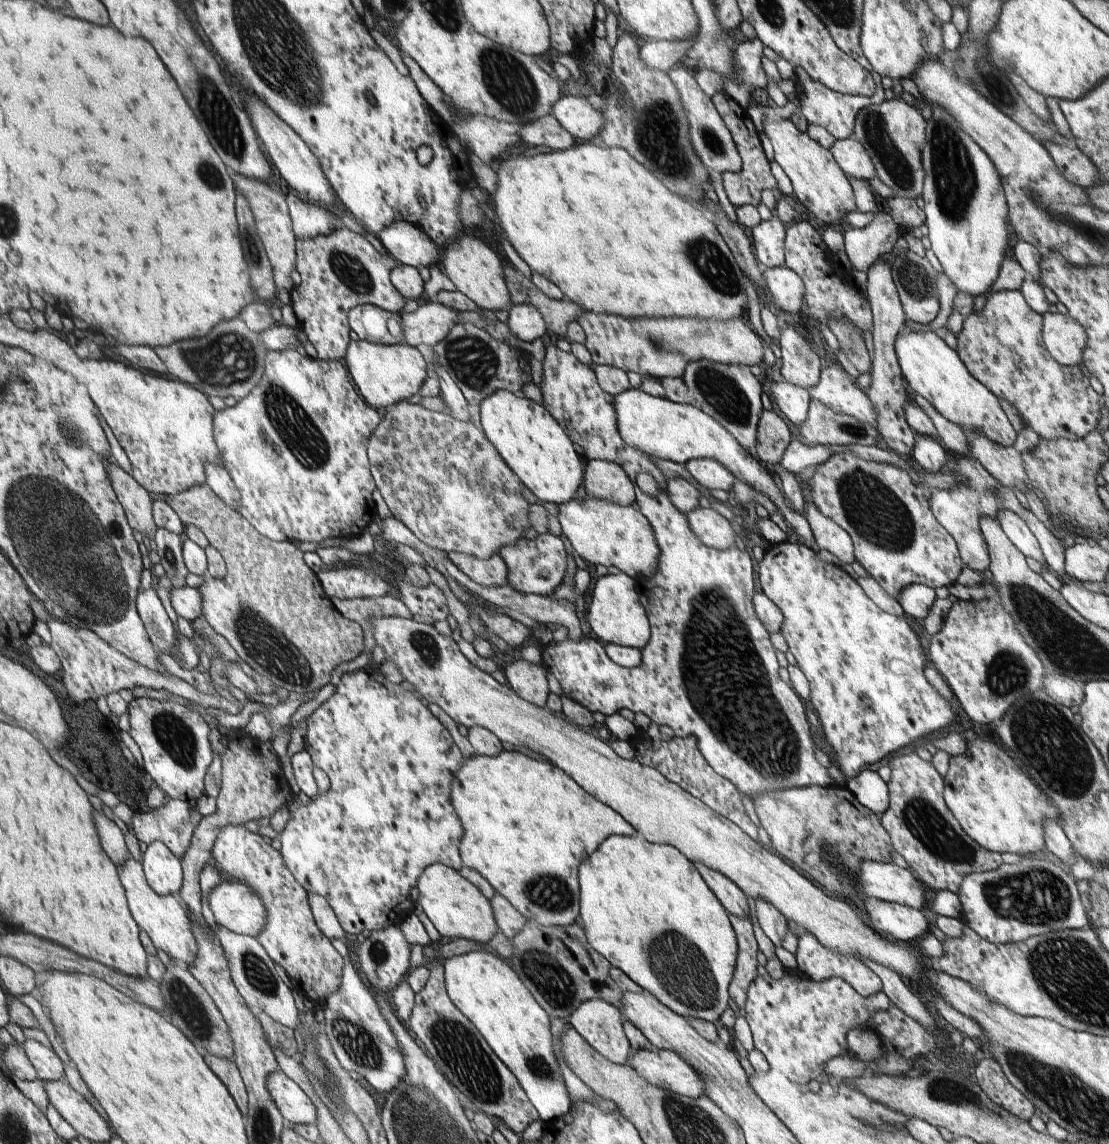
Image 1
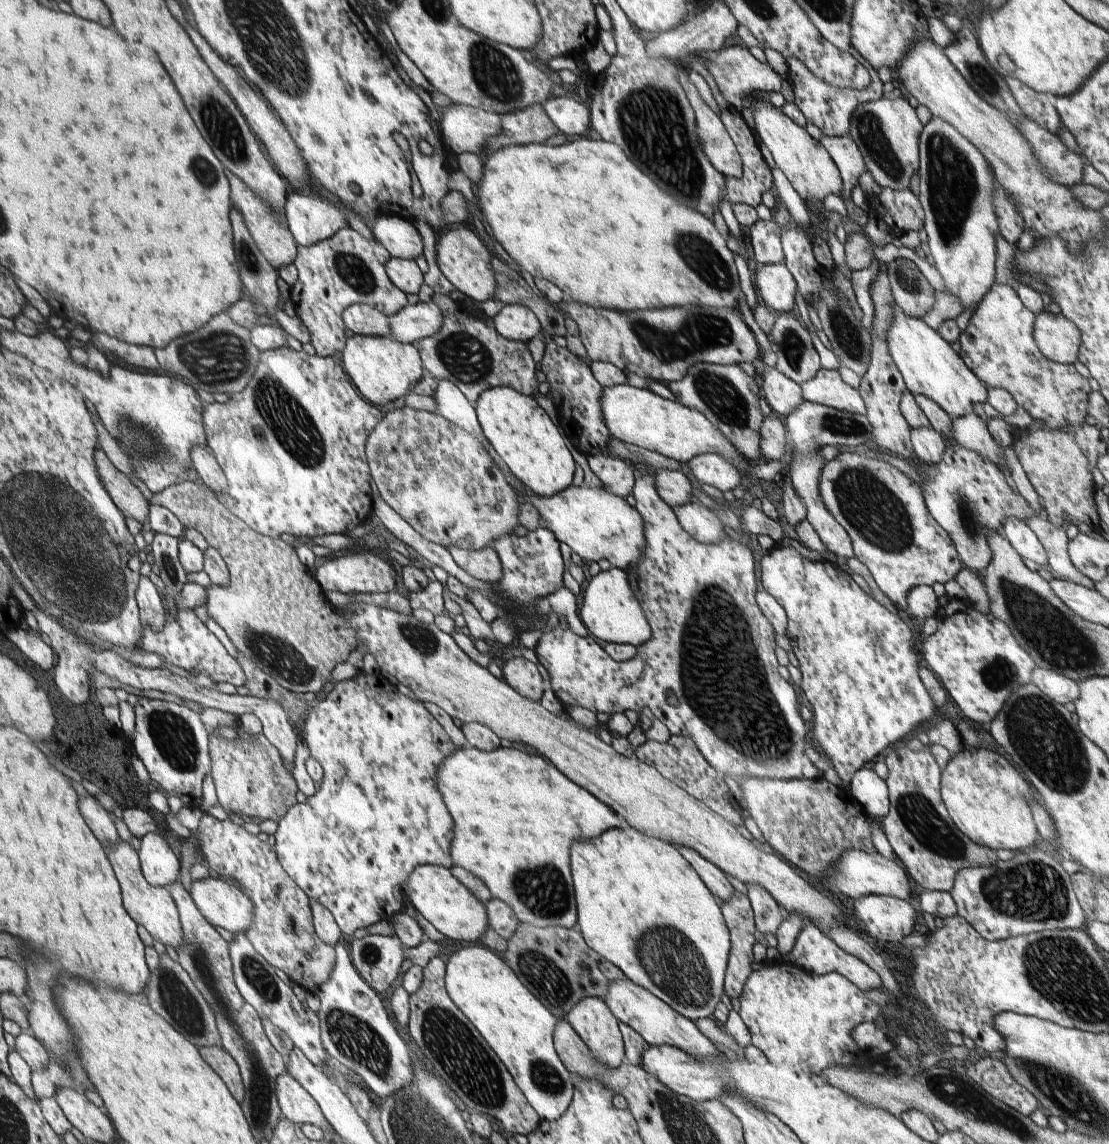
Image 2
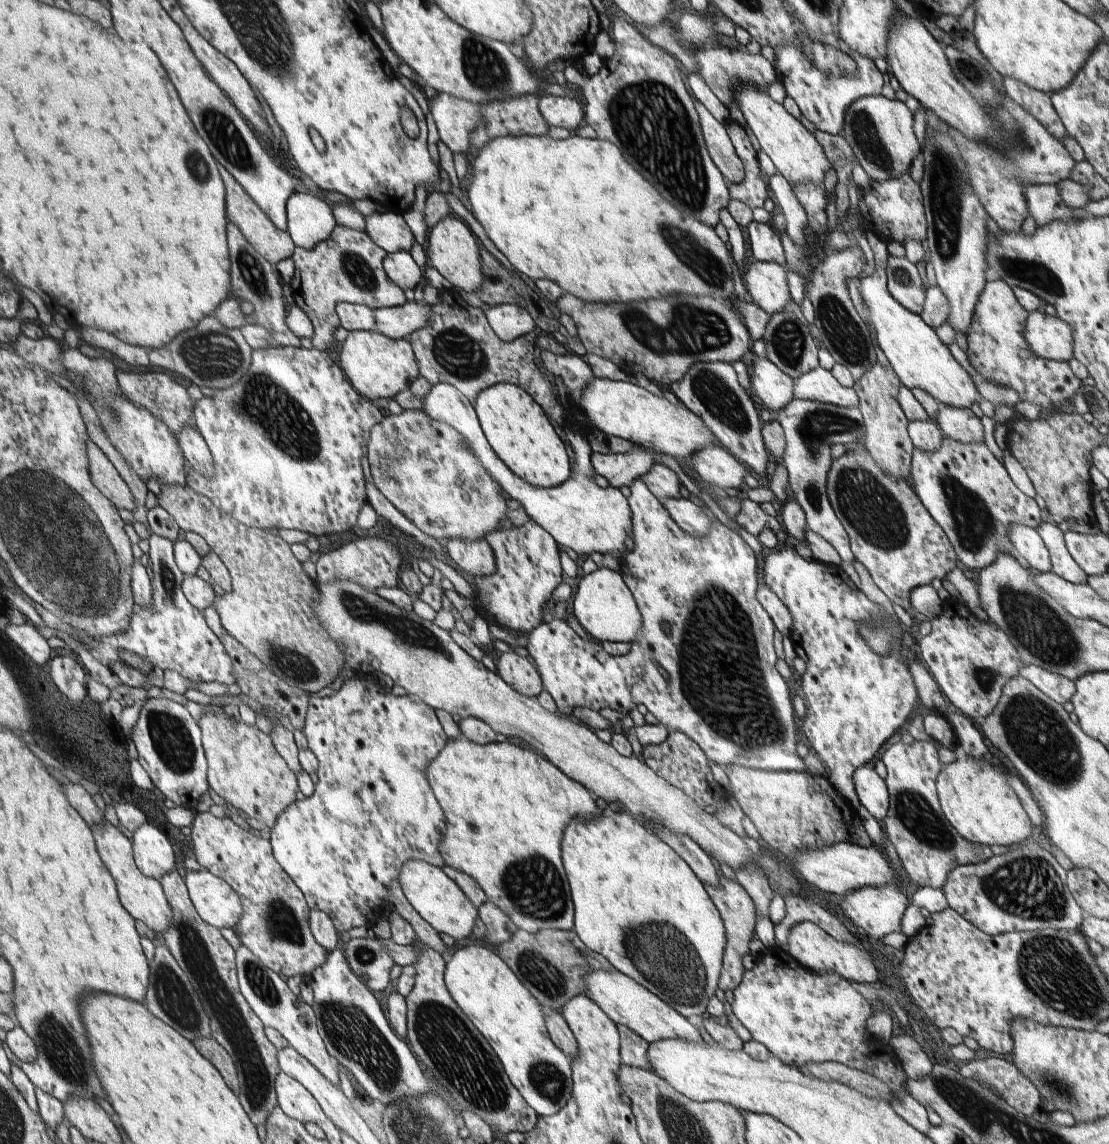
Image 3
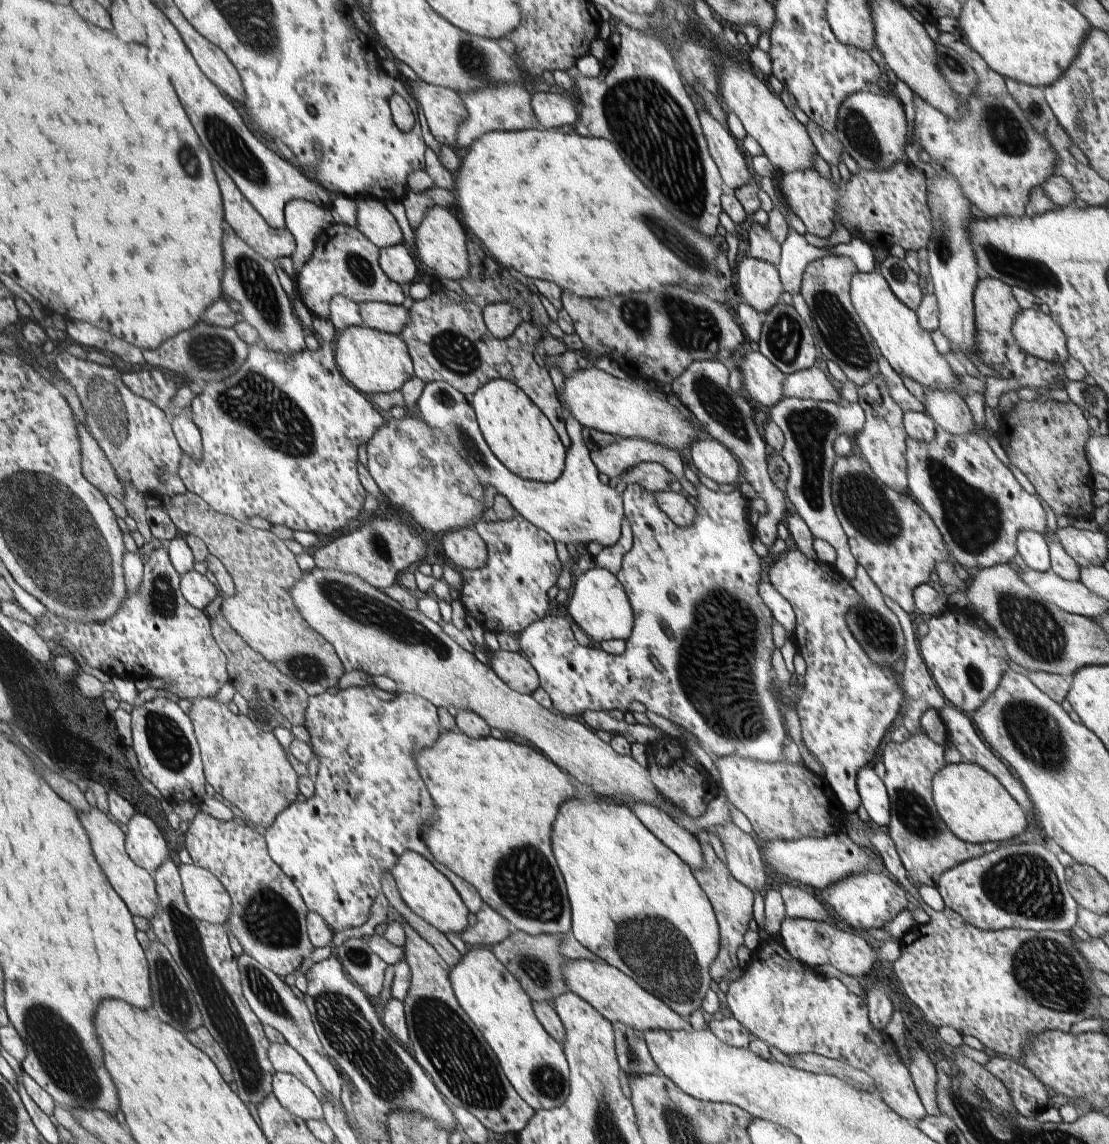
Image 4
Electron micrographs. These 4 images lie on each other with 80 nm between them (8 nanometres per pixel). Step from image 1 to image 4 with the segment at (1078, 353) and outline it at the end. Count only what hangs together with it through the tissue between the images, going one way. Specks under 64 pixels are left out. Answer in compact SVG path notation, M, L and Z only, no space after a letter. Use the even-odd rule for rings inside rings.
M1034 307L1017 314L1012 332L1021 349L1033 357L1060 365L1070 357L1062 327L1049 314Z

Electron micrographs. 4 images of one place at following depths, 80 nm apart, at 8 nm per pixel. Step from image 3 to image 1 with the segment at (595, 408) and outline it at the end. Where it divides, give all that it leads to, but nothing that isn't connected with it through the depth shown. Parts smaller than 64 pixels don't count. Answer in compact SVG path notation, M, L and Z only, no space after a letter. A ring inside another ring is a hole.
M630 388L615 397L615 409L619 418L619 433L624 442L632 448L645 452L654 458L673 460L686 464L694 459L714 459L723 464L736 478L768 496L785 522L798 535L807 540L809 547L820 550L815 543L809 522L796 512L785 499L777 478L769 467L761 463L753 453L748 452L717 420L699 407L675 403L666 397L653 397L640 389Z

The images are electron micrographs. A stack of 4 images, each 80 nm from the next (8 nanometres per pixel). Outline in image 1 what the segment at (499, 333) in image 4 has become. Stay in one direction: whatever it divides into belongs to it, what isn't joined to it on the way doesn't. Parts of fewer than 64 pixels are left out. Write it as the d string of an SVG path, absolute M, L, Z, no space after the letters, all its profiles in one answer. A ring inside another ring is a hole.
M531 304L512 305L509 311L508 324L512 334L526 342L542 338L546 334L547 324L539 310Z

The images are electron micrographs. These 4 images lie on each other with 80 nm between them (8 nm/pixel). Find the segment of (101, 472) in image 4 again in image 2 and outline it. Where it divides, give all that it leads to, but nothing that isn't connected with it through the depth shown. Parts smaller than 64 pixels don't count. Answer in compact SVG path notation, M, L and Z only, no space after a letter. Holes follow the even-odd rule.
M100 448L96 452L96 464L105 489L114 498L119 509L123 510L128 518L134 518L142 524L148 522L150 500L142 495L132 480Z

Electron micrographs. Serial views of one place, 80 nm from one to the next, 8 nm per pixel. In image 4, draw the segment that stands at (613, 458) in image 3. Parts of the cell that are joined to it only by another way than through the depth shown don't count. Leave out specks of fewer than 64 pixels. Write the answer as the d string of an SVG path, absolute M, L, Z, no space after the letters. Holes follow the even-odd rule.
M618 438L618 442L611 446L593 450L591 458L599 472L608 476L611 487L616 487L616 480L640 463L660 463L675 475L675 479L685 478L678 451L642 439Z

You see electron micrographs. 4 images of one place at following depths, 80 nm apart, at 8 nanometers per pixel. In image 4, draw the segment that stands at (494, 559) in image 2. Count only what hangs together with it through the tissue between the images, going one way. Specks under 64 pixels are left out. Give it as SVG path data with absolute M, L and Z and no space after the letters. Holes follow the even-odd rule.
M460 529L443 536L444 552L456 566L474 570L487 565L489 554L484 539L474 529Z

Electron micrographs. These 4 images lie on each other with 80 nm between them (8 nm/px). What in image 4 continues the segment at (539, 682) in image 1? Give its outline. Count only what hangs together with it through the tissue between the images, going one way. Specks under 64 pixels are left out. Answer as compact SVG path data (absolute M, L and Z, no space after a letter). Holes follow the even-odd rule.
M499 649L491 657L491 666L512 690L532 695L538 686L538 675L528 658L520 652Z

